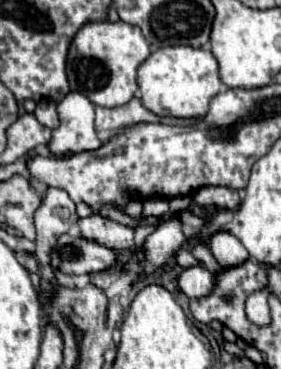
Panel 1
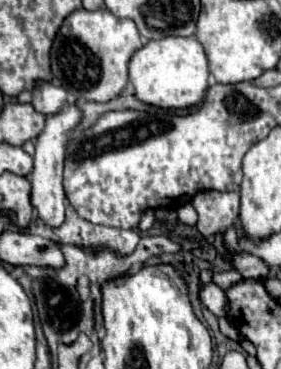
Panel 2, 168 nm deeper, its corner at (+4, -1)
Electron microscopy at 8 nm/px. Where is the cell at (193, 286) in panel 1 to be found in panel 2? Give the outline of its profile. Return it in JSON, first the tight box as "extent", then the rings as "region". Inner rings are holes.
{"extent":[199,283,227,317],"region":[[[207,283],[199,287],[199,301],[215,315],[215,317],[223,317],[227,311],[227,297],[225,291],[219,289],[215,283]]]}

